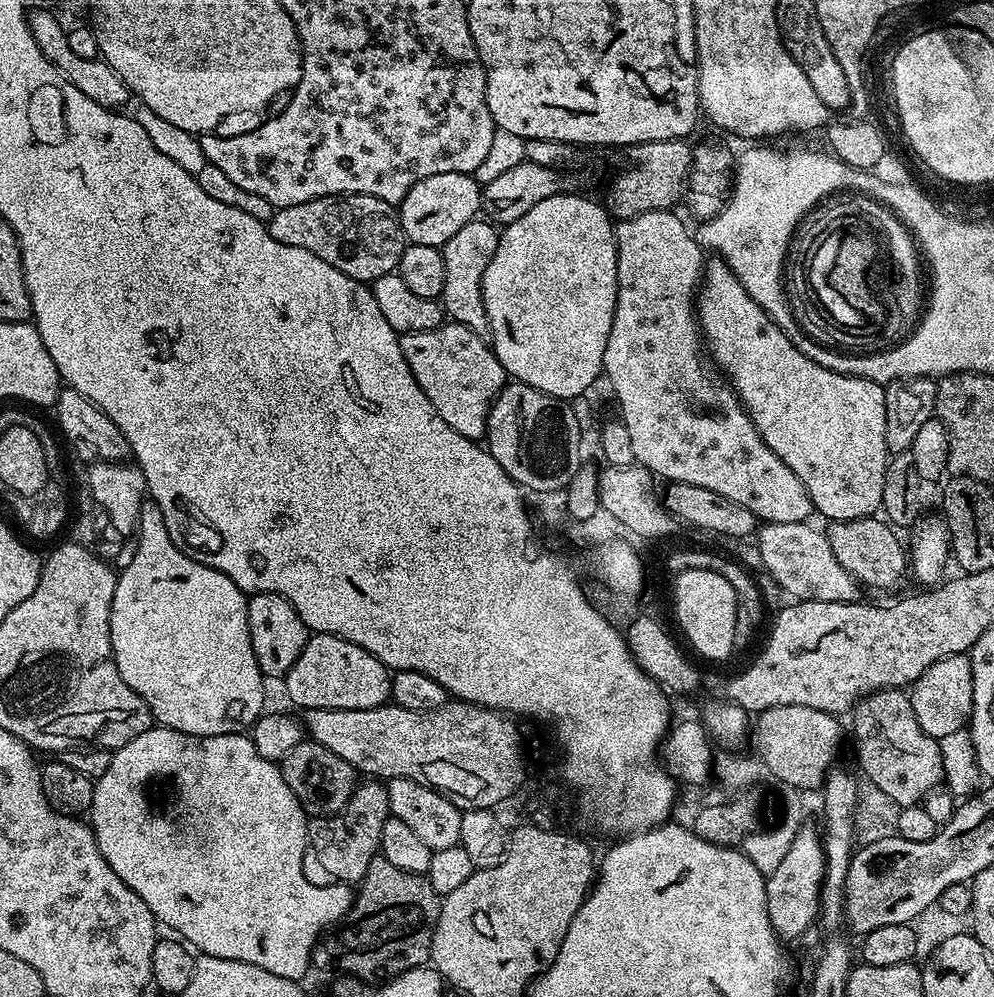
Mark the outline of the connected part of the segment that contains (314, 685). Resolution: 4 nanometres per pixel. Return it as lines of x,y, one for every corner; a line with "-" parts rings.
325,632
309,635
297,660
282,677
288,696
300,710
305,708
337,708
338,710
370,710
389,703
392,695
390,670
374,654

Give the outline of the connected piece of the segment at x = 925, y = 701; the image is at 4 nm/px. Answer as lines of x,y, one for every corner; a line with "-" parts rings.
967,655
947,656
925,672
911,685
910,695
914,706
914,718
926,734
940,741
946,734
961,731
969,723
974,702
974,682
972,662

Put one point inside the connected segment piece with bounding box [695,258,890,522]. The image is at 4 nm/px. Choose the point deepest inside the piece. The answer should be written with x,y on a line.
830,428

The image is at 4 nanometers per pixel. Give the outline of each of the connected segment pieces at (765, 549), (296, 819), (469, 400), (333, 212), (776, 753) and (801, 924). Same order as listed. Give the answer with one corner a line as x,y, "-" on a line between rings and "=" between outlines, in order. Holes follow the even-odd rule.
778,522
777,524
764,524
759,529
758,535
755,537
754,543
760,551
760,560
764,563
766,571
772,575
772,580
784,592
789,592
789,597
796,600
821,600
822,602
846,602
853,603
857,599
856,596
862,592
861,585
846,570
842,570
842,566
838,562
838,558
834,558
834,554
830,550
830,542
827,535
823,531
820,532
816,528
811,528
811,523
805,522
=
163,726
146,729
142,734
138,734
138,738
126,742
126,746
112,752
112,761
110,766
106,766
106,774
94,781
91,816
92,833
96,835
102,858
110,862
110,870
114,870
114,874
118,874
118,878
122,878
122,882
126,882
126,886
130,886
130,890
134,890
134,894
138,894
138,898
142,898
142,902
150,906
150,910
163,927
165,924
166,927
173,928
177,932
173,933
181,941
187,942
197,953
206,956
226,958
234,962
250,962
250,966
262,966
262,970
270,970
270,974
278,974
278,978
303,981
308,972
308,963
313,963
314,949
322,933
344,919
354,899
353,889
343,882
328,882
325,888
319,888
304,877
304,852
306,856
306,849
309,847
310,817
298,802
294,790
286,786
283,771
273,761
262,758
262,754
256,752
252,737
248,734
231,732
217,736
191,736
-
156,779
165,780
172,787
172,801
169,802
168,808
162,809
161,812
156,812
151,798
148,797
148,787
151,786
152,780
=
445,322
430,330
403,333
400,345
418,386
422,386
422,394
430,398
434,410
458,434
483,441
488,431
488,414
506,383
502,362
498,362
489,341
474,334
474,330
466,330
466,326
=
373,196
314,198
298,206
276,208
266,223
270,238
286,242
286,246
310,250
322,262
330,262
334,270
365,282
396,272
406,243
397,209
=
774,706
759,713
754,720
754,740
756,736
755,755
760,757
768,767
773,781
781,780
781,785
794,788
819,789
828,777
836,755
840,752
840,724
831,712
814,710
810,706
=
801,834
794,838
786,858
778,870
764,881
766,886
766,910
770,926
781,941
796,940
812,923
817,923
820,914
820,891
824,885
824,846
819,835

